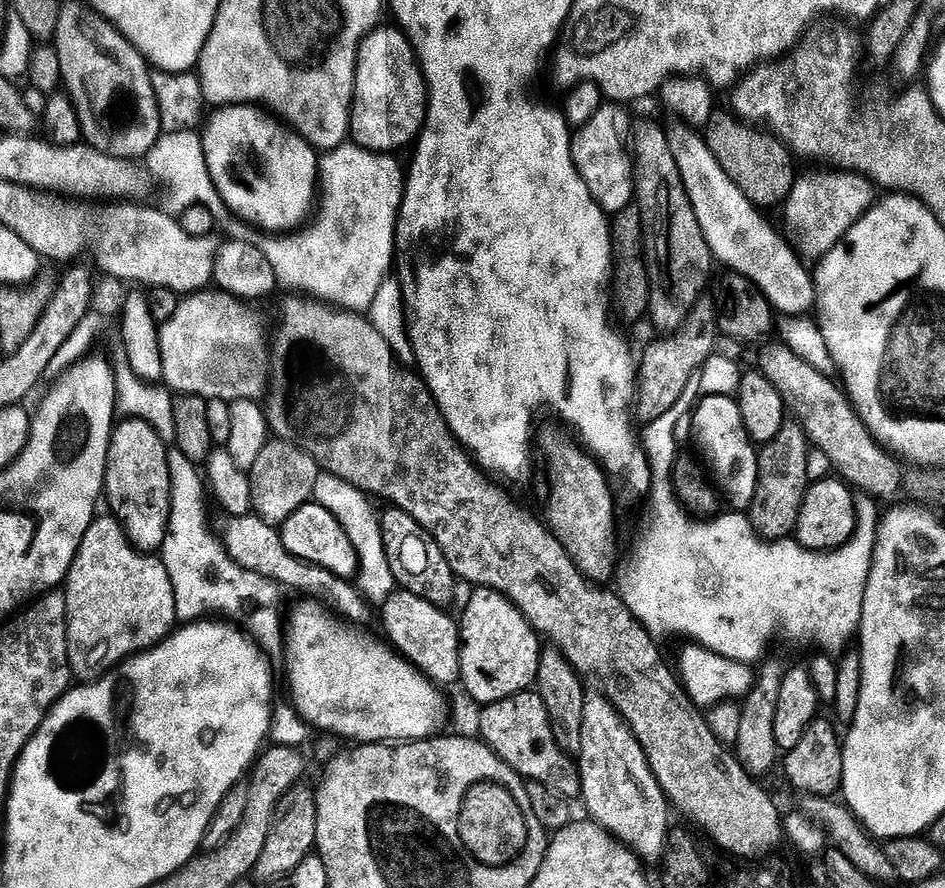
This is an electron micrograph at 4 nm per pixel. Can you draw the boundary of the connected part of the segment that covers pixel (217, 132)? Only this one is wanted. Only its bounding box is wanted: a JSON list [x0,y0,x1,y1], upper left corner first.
[202,104,318,234]

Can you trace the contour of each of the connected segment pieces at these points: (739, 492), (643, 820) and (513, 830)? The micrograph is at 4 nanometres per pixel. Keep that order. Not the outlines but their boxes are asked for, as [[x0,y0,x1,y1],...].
[[691,396,760,509],[578,690,670,861],[459,782,529,867]]

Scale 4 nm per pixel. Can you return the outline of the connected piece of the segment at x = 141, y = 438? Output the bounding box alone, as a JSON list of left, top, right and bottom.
[103,418,172,553]

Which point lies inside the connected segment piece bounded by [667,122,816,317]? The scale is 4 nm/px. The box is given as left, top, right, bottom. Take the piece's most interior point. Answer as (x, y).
(737, 233)

